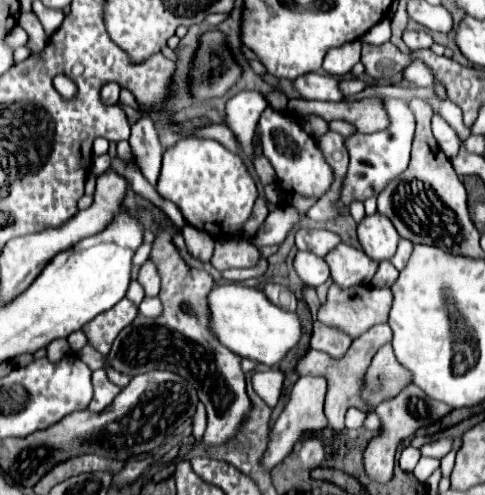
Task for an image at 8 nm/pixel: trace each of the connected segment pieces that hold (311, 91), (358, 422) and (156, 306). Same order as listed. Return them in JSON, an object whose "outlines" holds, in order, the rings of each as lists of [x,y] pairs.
{"outlines":[[[[318,72],[304,74],[294,80],[294,88],[306,100],[332,100],[332,102],[342,100],[338,80],[330,74],[318,74]]],[[[348,408],[348,412],[346,412],[346,426],[362,426],[364,418],[366,418],[366,412],[362,412],[358,408]]],[[[144,296],[142,304],[140,304],[140,312],[142,312],[144,316],[148,316],[148,318],[156,318],[156,316],[162,312],[160,300],[158,300],[158,298],[152,298],[152,296]]]]}

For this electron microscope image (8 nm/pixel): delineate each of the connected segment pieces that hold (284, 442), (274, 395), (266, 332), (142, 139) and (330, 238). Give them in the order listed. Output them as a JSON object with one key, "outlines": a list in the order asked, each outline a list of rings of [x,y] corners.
{"outlines":[[[[302,376],[298,378],[298,382],[292,388],[290,400],[284,406],[280,418],[276,420],[272,432],[270,432],[270,442],[268,448],[260,460],[260,464],[266,470],[272,470],[278,462],[282,462],[294,448],[294,444],[302,438],[304,432],[312,432],[312,430],[322,430],[326,426],[326,418],[324,418],[324,394],[326,394],[326,380],[318,378],[318,376]]],[[[280,370],[256,372],[256,374],[252,376],[252,386],[254,386],[254,390],[262,394],[262,398],[266,400],[266,404],[268,404],[271,409],[278,403],[280,390],[282,390],[282,382],[284,382],[284,372],[280,372]]],[[[242,284],[216,286],[212,288],[212,294],[208,294],[208,310],[210,332],[220,340],[220,344],[224,344],[238,356],[250,358],[260,364],[278,364],[284,354],[298,344],[302,334],[298,316],[270,304],[264,292],[258,288],[248,288]]],[[[138,104],[138,110],[142,112],[142,118],[138,118],[132,124],[132,134],[130,134],[130,144],[132,152],[136,158],[136,164],[140,164],[140,172],[146,176],[146,180],[154,186],[160,174],[160,162],[162,162],[162,144],[158,138],[158,130],[146,112],[146,106]]],[[[298,230],[294,234],[294,242],[298,250],[308,250],[324,258],[340,242],[340,236],[328,230]]]]}

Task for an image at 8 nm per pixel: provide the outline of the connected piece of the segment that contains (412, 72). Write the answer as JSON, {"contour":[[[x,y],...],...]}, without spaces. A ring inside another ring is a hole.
{"contour":[[[414,62],[402,72],[402,78],[414,86],[428,86],[432,84],[432,72],[422,62]]]}

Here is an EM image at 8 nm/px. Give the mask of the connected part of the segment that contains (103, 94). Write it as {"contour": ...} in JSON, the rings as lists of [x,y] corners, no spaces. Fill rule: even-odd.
{"contour":[[[108,82],[100,88],[100,98],[104,104],[116,104],[118,94],[120,94],[120,84],[116,84],[116,82]]]}

